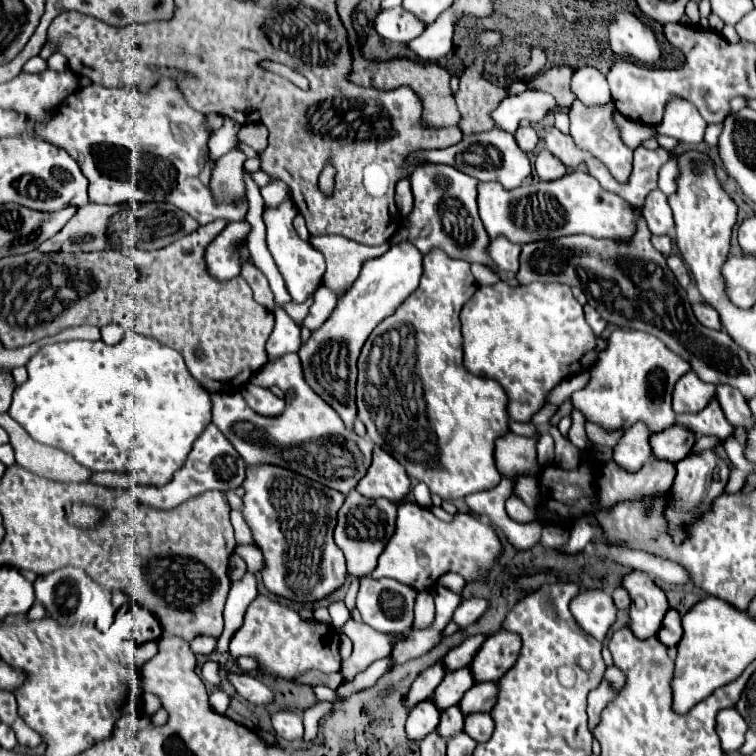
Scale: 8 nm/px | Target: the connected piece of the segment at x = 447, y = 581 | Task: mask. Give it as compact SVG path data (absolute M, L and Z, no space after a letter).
M454 572L444 574L444 576L438 580L438 584L444 586L444 588L448 588L448 590L452 590L452 592L464 592L464 588L466 588L464 578L460 578L460 576L454 574Z

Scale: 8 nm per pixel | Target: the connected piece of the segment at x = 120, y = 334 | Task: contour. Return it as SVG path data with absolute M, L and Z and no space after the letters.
M116 324L102 328L102 342L104 344L118 344L122 338L124 338L124 328L120 328Z

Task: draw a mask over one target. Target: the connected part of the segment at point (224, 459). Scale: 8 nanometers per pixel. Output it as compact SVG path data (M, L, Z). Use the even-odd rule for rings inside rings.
M208 424L206 430L196 440L192 452L188 454L184 468L180 468L180 472L176 472L176 476L172 476L170 484L164 484L160 488L134 486L134 494L140 502L144 502L148 506L168 510L168 508L174 508L180 502L184 502L196 494L206 492L206 490L234 490L242 484L242 480L244 480L244 460L234 450L234 446L226 440L226 436L214 424Z

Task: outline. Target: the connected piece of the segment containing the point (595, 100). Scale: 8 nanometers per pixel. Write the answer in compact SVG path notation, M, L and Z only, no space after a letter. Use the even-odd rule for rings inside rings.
M590 66L574 70L572 94L582 104L604 104L612 100L606 78L596 68L590 68Z

